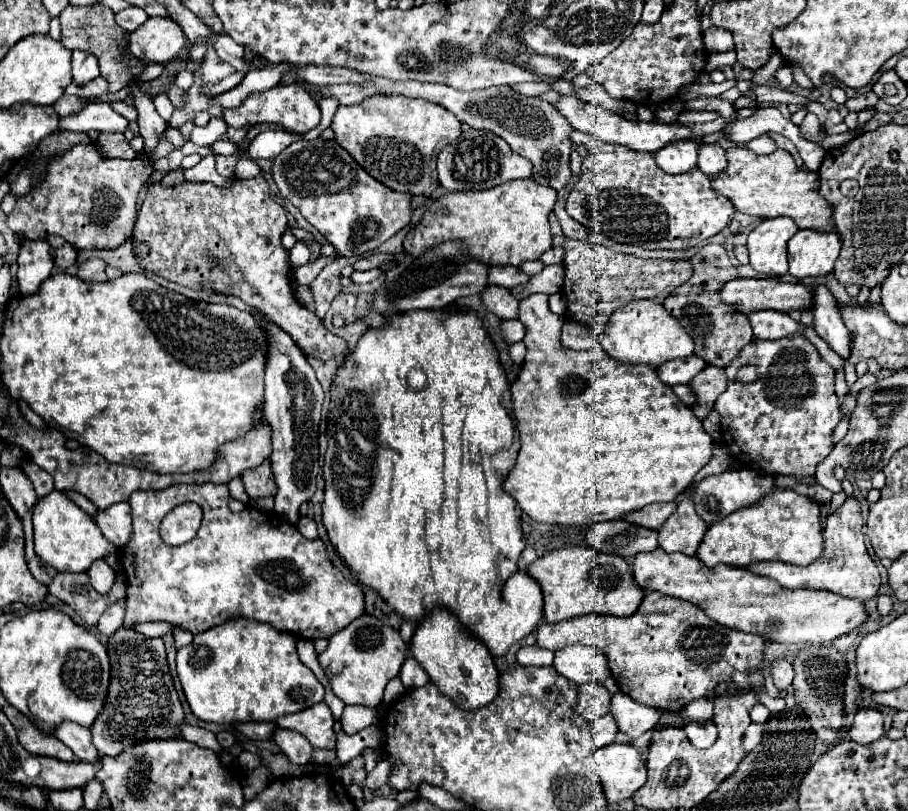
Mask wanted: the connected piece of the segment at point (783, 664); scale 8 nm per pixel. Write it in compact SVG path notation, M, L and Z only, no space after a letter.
M774 659L770 663L770 673L772 673L772 679L774 679L774 685L784 691L788 685L792 685L792 679L794 679L794 669L792 665L786 661L786 659Z

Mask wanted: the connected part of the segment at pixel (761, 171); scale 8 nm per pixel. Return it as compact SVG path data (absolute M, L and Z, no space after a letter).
M732 147L728 151L728 169L712 179L714 191L726 195L740 213L762 219L790 217L800 229L836 231L832 205L818 193L818 173L802 171L788 151L776 149L770 155L756 155L748 147Z

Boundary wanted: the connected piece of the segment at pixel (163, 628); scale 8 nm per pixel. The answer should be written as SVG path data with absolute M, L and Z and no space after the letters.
M138 623L132 629L146 635L146 637L164 637L166 633L172 631L170 623Z

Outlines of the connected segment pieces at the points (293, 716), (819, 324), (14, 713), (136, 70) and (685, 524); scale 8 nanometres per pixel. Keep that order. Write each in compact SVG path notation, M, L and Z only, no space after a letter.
M318 703L314 707L308 707L300 713L290 713L276 721L278 727L300 731L312 747L318 749L334 749L336 747L336 735L334 735L334 719L326 703Z
M814 287L814 331L820 339L828 343L828 347L838 353L842 359L850 355L850 331L840 317L840 307L836 297L824 287Z
M4 705L2 711L10 719L10 723L14 725L14 729L18 733L18 741L28 753L54 757L54 759L62 759L62 761L76 759L74 753L62 741L58 741L50 733L42 733L28 717L22 717L22 713L18 713L18 709L14 709L12 705Z
M68 5L60 13L60 23L62 23L60 43L68 49L82 49L82 51L88 51L88 53L96 55L96 59L100 63L100 75L108 81L112 93L124 89L130 79L134 79L136 75L142 73L142 63L136 57L126 55L128 63L122 61L122 53L118 53L116 43L122 37L126 37L126 31L116 25L114 13L110 13L108 7L104 7L104 5L92 5L92 7L72 7L72 5Z
M684 499L678 503L676 511L666 519L666 525L658 529L658 545L668 553L684 553L694 555L708 525L698 517L694 511L694 503L690 499Z

